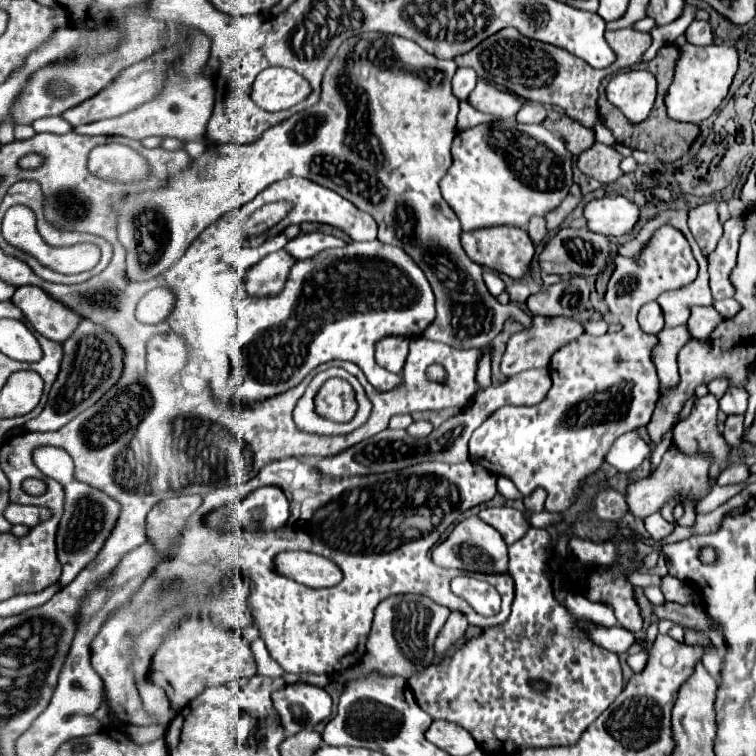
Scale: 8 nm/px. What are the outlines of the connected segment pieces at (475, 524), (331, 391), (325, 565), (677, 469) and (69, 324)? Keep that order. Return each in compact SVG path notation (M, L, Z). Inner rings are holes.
M470 516L464 522L460 522L442 544L432 548L432 562L442 568L462 568L472 572L498 574L508 570L508 548L500 534L492 530L492 526L482 522L478 516Z
M340 378L328 380L316 396L316 412L334 422L348 422L356 412L354 390Z
M288 550L274 556L276 574L308 588L330 588L342 580L342 572L328 558L302 550Z
M676 442L670 444L670 448L666 450L660 466L654 470L654 474L646 480L638 480L634 484L628 486L628 494L626 494L626 502L630 506L630 512L638 518L646 518L654 512L658 512L662 508L662 504L674 496L676 492L680 492L680 500L682 498L704 498L710 492L708 486L708 470L710 470L710 462L712 458L704 452L698 454L684 454L682 450L676 448Z
M36 286L16 288L12 302L24 312L34 330L48 340L64 342L80 322L80 316L76 312L52 300L44 290Z

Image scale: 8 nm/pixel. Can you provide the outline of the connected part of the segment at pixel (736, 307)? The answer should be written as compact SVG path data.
M728 298L728 300L720 300L720 302L714 302L714 306L716 306L716 310L720 312L720 314L724 314L724 318L732 318L732 316L736 316L738 312L740 312L740 302L738 300L734 300L734 298Z

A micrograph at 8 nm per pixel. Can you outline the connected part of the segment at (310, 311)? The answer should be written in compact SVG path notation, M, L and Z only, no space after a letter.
M376 238L372 242L350 242L342 248L322 250L310 260L296 262L282 292L264 298L246 296L236 314L236 334L228 344L232 364L230 386L240 400L256 402L298 386L316 366L330 360L350 360L362 368L368 382L376 390L394 390L404 380L376 364L376 344L386 336L422 336L424 330L436 320L436 304L430 282L416 262L402 248L384 244Z

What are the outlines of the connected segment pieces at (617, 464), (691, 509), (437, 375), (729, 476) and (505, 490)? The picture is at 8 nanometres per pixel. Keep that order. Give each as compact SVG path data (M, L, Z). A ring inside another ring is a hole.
M626 432L614 440L606 454L606 462L620 472L632 472L638 468L650 454L650 448L636 432Z
M684 500L681 505L684 508L684 514L682 514L682 518L678 520L678 525L680 526L692 526L696 520L696 505L698 501L689 501Z
M440 364L428 366L428 378L430 378L432 382L436 382L436 384L444 384L444 382L448 380L448 376L446 376L446 372L444 372L444 366L440 366Z
M732 462L720 472L718 484L720 486L724 486L724 484L738 484L738 482L744 482L748 476L750 476L750 468L744 462Z
M504 476L498 478L498 492L500 492L504 498L508 498L508 500L518 500L518 498L522 498L522 494L516 490L516 486L512 484L512 480L510 480L510 478L504 478Z

